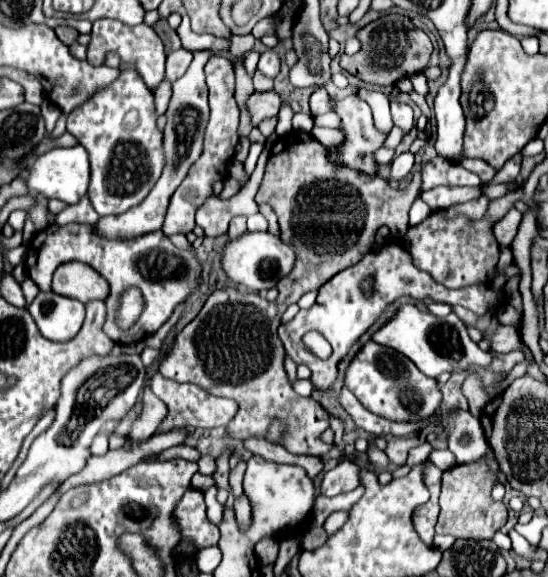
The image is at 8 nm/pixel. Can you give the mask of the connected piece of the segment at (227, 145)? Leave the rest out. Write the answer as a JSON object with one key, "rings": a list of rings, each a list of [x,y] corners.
{"rings":[[[211,56],[209,62],[205,64],[205,76],[207,76],[207,86],[209,86],[209,106],[211,106],[211,120],[205,130],[205,144],[203,144],[203,154],[201,158],[189,168],[185,180],[179,184],[175,194],[171,196],[169,212],[165,218],[163,232],[167,236],[173,234],[187,234],[195,228],[195,212],[199,206],[213,196],[213,184],[219,180],[225,180],[227,166],[235,154],[237,146],[237,126],[239,126],[239,108],[233,98],[235,92],[235,76],[233,76],[233,64],[225,56]]]}

